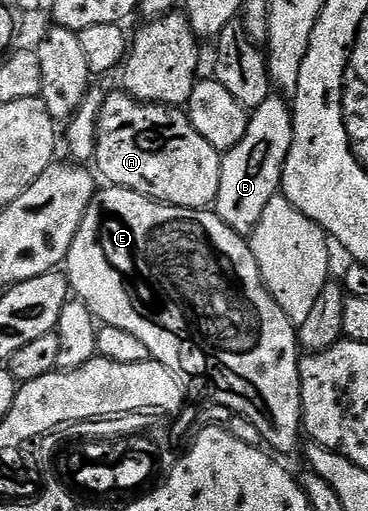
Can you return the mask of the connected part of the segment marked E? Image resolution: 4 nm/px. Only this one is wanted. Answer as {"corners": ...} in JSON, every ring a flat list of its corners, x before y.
{"corners":[[106,185,95,194,94,200,88,205,84,213,84,221,80,221,80,229,72,241,72,249,66,254,64,274,70,281,70,290,84,305,99,318,105,326,116,329,128,329,132,337,137,337,148,345,148,353,155,363,162,363,172,374,177,375,183,388,190,389,194,379,205,395,212,397,212,401,218,403,219,408,235,415,242,415,256,429,260,429,263,444,267,448,275,447,278,451,290,455,298,447,298,434,303,434,302,426,302,382,300,381,300,348,298,345,298,332,295,324,291,323,284,309,276,305,276,301,270,296,270,290,264,285,260,269,256,265,256,257,250,251,249,242,222,220,218,214,210,209,196,207,172,207,168,203,159,203,136,193,132,189]]}

